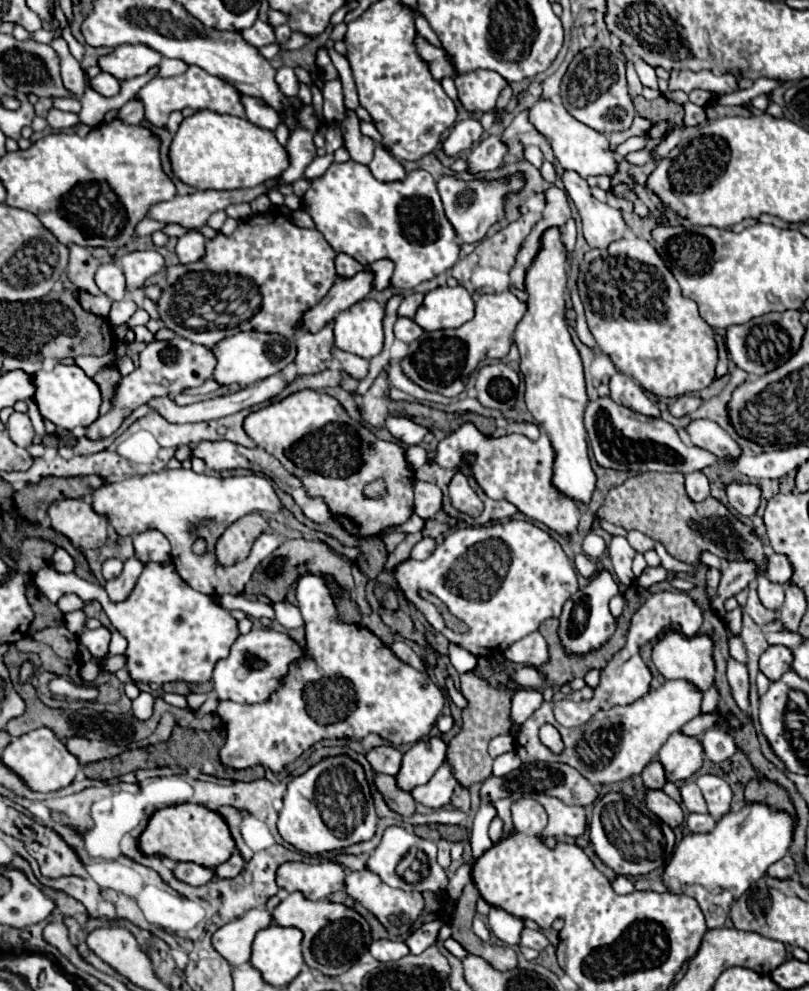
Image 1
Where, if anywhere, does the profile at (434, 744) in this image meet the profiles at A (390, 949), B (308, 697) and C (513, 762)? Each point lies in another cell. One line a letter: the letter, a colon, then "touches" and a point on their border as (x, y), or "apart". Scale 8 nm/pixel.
A: apart
B: touches (419, 740)
C: apart

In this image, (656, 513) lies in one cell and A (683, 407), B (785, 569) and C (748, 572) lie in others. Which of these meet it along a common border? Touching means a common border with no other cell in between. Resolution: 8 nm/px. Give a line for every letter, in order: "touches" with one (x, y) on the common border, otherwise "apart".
A: apart
B: touches (767, 562)
C: touches (742, 561)

